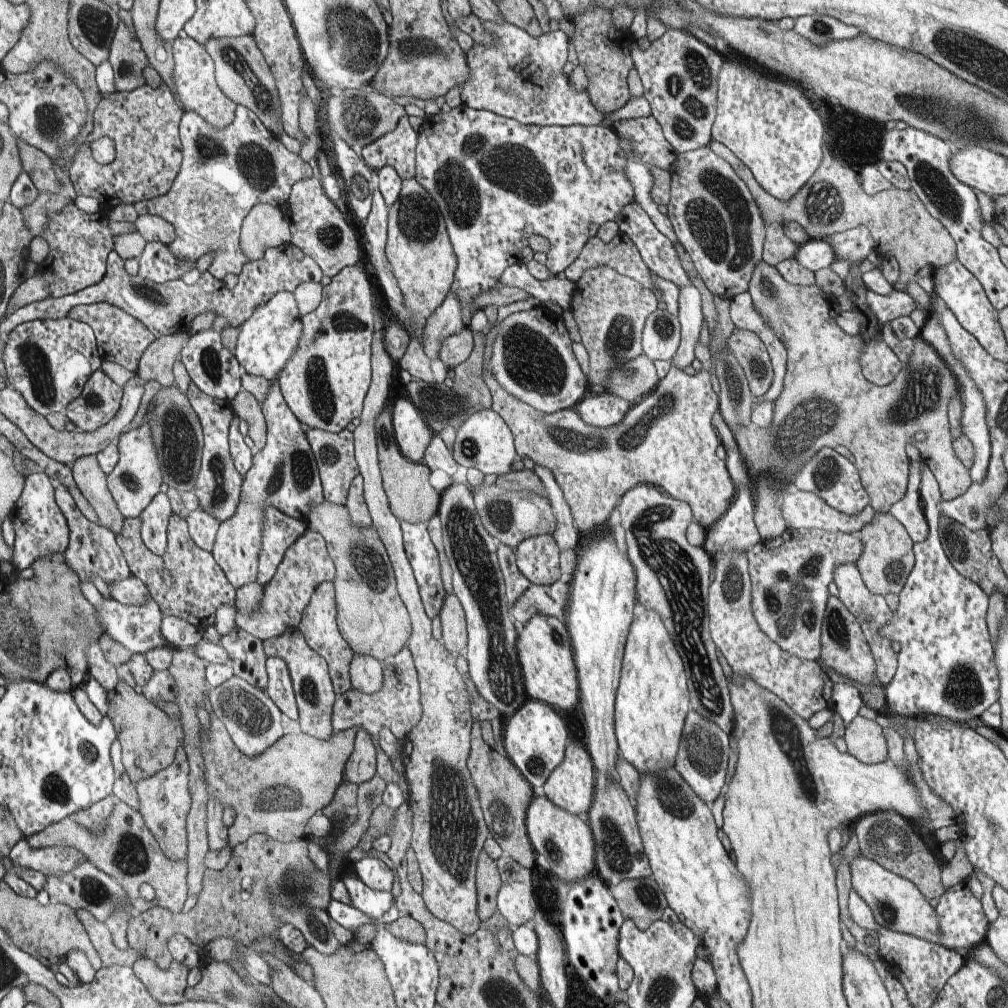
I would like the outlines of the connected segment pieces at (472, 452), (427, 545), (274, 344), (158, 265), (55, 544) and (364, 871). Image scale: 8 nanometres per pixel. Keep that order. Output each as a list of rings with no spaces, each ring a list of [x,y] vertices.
[[[491,408],[475,412],[459,426],[453,449],[453,457],[458,465],[481,470],[484,475],[506,476],[516,468],[515,436],[506,421]]]
[[[406,521],[400,524],[406,557],[413,569],[423,606],[426,614],[434,618],[439,615],[446,598],[438,551],[432,544],[427,524]]]
[[[280,291],[268,303],[258,307],[255,313],[241,324],[237,336],[236,355],[242,371],[272,381],[287,365],[299,349],[303,335],[302,317],[294,293]]]
[[[148,241],[145,250],[139,256],[138,275],[150,279],[156,284],[168,283],[180,279],[186,272],[197,268],[190,259],[179,259],[162,241]]]
[[[37,469],[28,475],[21,498],[18,499],[9,517],[15,530],[13,566],[17,572],[32,567],[40,557],[64,554],[68,550],[70,539],[68,520],[58,505],[56,489],[52,486],[50,476],[44,470]]]
[[[367,857],[356,861],[353,872],[366,886],[377,891],[390,892],[394,884],[394,874],[391,868],[382,860],[376,857]]]

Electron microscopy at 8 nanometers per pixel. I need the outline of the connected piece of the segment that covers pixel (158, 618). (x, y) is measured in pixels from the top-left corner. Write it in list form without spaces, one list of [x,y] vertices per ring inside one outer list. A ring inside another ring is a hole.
[[[99,598],[94,602],[94,608],[100,633],[110,635],[114,640],[129,648],[130,652],[145,655],[148,651],[168,645],[166,637],[161,633],[164,614],[152,598],[144,605],[122,605],[115,599]]]

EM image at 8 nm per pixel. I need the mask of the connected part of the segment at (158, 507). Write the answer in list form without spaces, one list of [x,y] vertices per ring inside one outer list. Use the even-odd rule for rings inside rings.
[[[160,493],[138,516],[141,520],[142,540],[153,553],[157,553],[157,556],[166,552],[168,528],[173,515],[169,496]]]

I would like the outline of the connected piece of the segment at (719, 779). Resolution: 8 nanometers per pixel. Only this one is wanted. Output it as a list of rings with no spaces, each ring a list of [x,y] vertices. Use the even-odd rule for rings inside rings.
[[[694,710],[689,712],[685,720],[682,743],[674,767],[690,788],[693,788],[693,791],[709,806],[722,796],[723,788],[726,786],[726,768],[728,756],[731,756],[728,750],[728,735],[720,726],[702,718]]]

